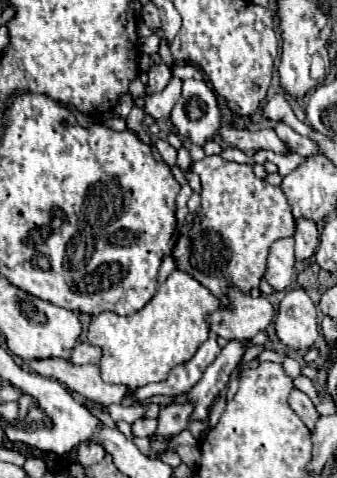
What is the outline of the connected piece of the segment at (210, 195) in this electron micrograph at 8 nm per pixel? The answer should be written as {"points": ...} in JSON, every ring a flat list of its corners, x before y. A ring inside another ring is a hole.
{"points":[[212,155,194,163,194,171,202,179,202,205,192,225,178,237,172,257,180,271,194,277,210,289,222,305,230,307,226,291,236,287,242,293,250,293,252,287,258,287,266,271,270,245,276,239,292,235,296,223,282,191,258,179,250,165,230,163,220,155]]}

